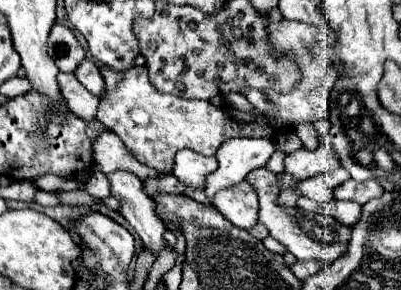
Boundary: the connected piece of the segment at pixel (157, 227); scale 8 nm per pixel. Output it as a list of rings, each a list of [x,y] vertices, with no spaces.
[[[111,172],[107,174],[111,182],[111,196],[115,196],[121,204],[119,214],[135,228],[135,232],[141,236],[143,246],[151,248],[155,254],[161,254],[165,248],[165,224],[157,218],[155,202],[143,194],[141,180],[131,172]]]

